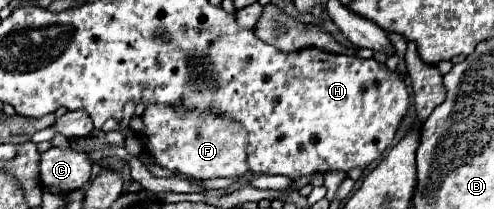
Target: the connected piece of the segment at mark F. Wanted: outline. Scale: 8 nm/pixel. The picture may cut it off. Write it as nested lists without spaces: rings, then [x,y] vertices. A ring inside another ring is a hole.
[[[149,106],[143,114],[145,130],[141,140],[147,152],[167,170],[183,172],[197,180],[209,178],[241,178],[249,172],[247,164],[247,132],[233,120],[213,114],[181,116],[173,106]]]

